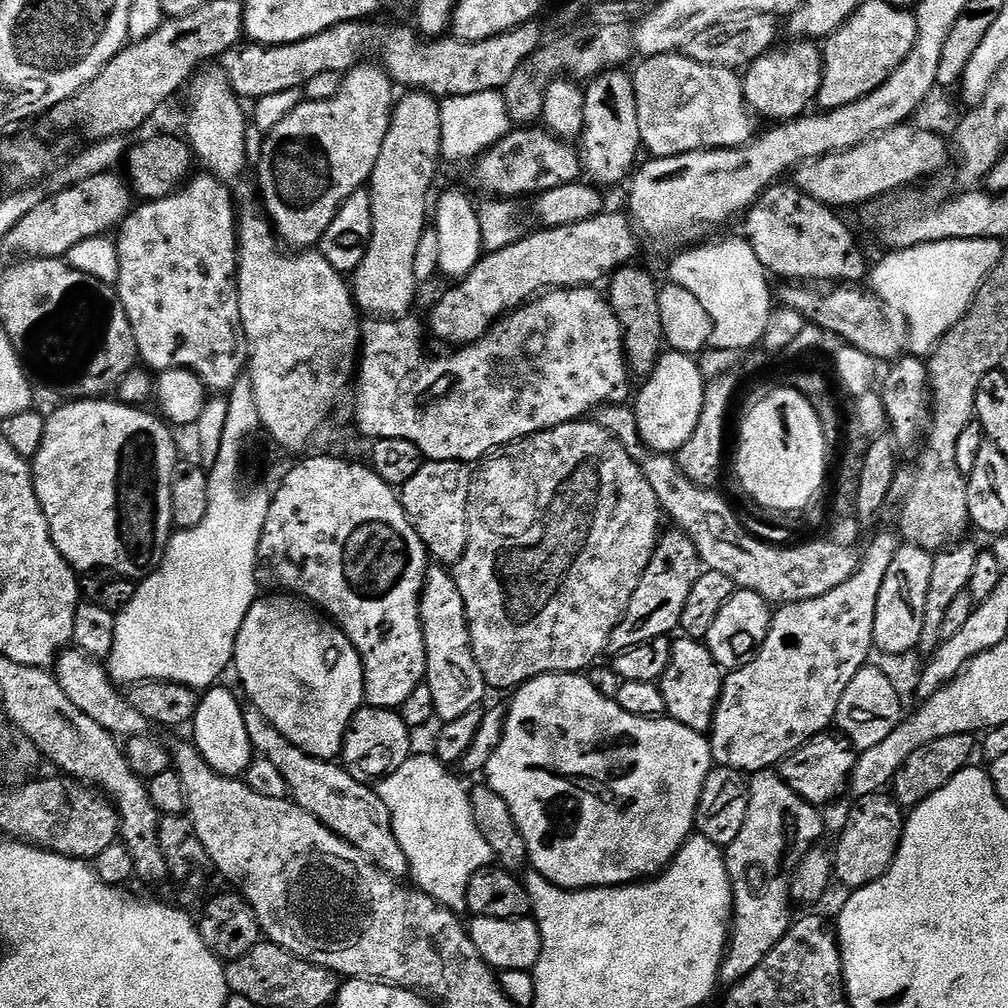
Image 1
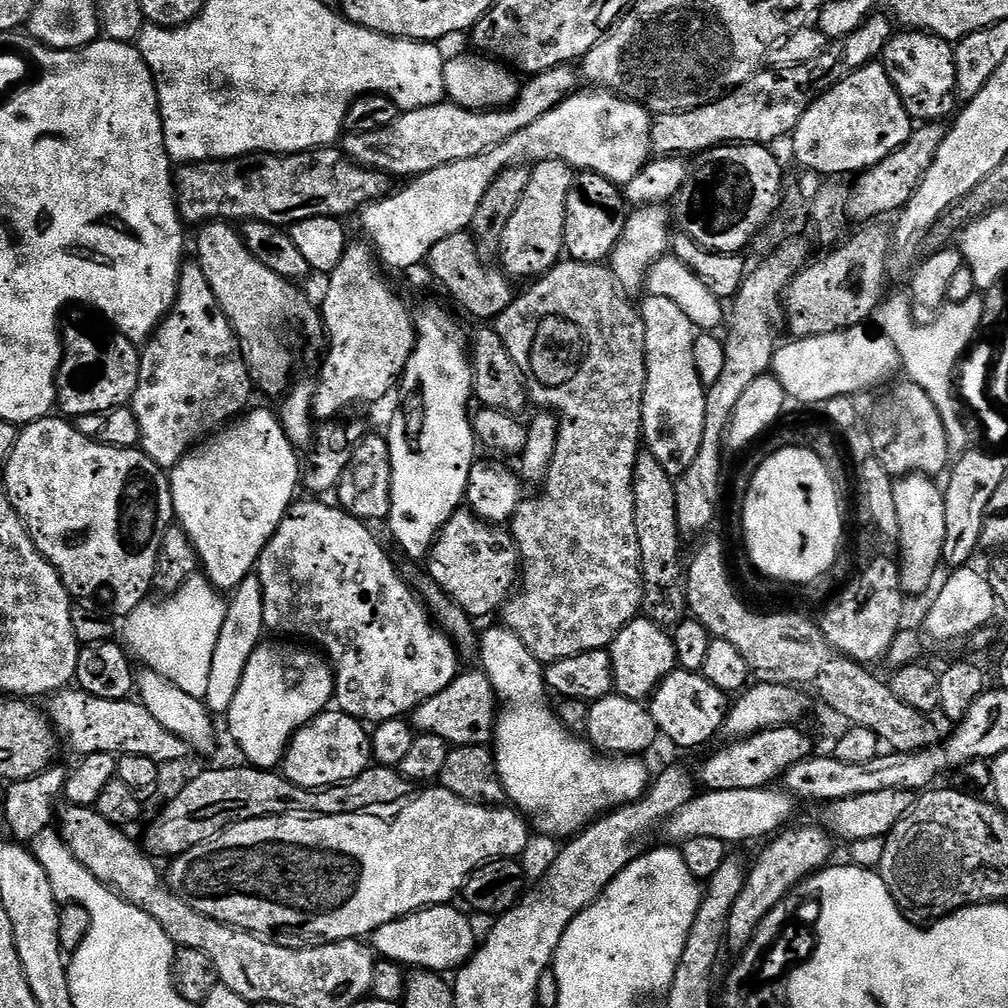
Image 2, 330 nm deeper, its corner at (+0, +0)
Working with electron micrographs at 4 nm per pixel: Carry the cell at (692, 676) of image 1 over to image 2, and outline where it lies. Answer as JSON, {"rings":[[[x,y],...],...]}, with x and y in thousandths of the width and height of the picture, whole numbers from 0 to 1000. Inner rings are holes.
{"rings":[[[626,615],[603,640],[603,652],[607,658],[610,689],[636,696],[642,695],[664,669],[672,666],[671,646],[666,630],[649,615]]]}

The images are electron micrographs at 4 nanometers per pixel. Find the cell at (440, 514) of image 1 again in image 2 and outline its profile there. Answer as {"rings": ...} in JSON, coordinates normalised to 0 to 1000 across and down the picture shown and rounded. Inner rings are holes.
{"rings":[[[454,506],[438,522],[423,553],[424,560],[424,570],[469,613],[495,608],[518,570],[516,547],[507,527],[476,515],[467,506]]]}

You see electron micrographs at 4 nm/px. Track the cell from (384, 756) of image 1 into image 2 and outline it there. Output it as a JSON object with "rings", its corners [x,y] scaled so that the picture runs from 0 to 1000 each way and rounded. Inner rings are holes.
{"rings":[[[322,704],[291,728],[280,753],[280,768],[288,776],[301,782],[326,782],[329,778],[338,778],[355,772],[355,768],[359,768],[369,757],[369,732],[366,723],[342,706]]]}

